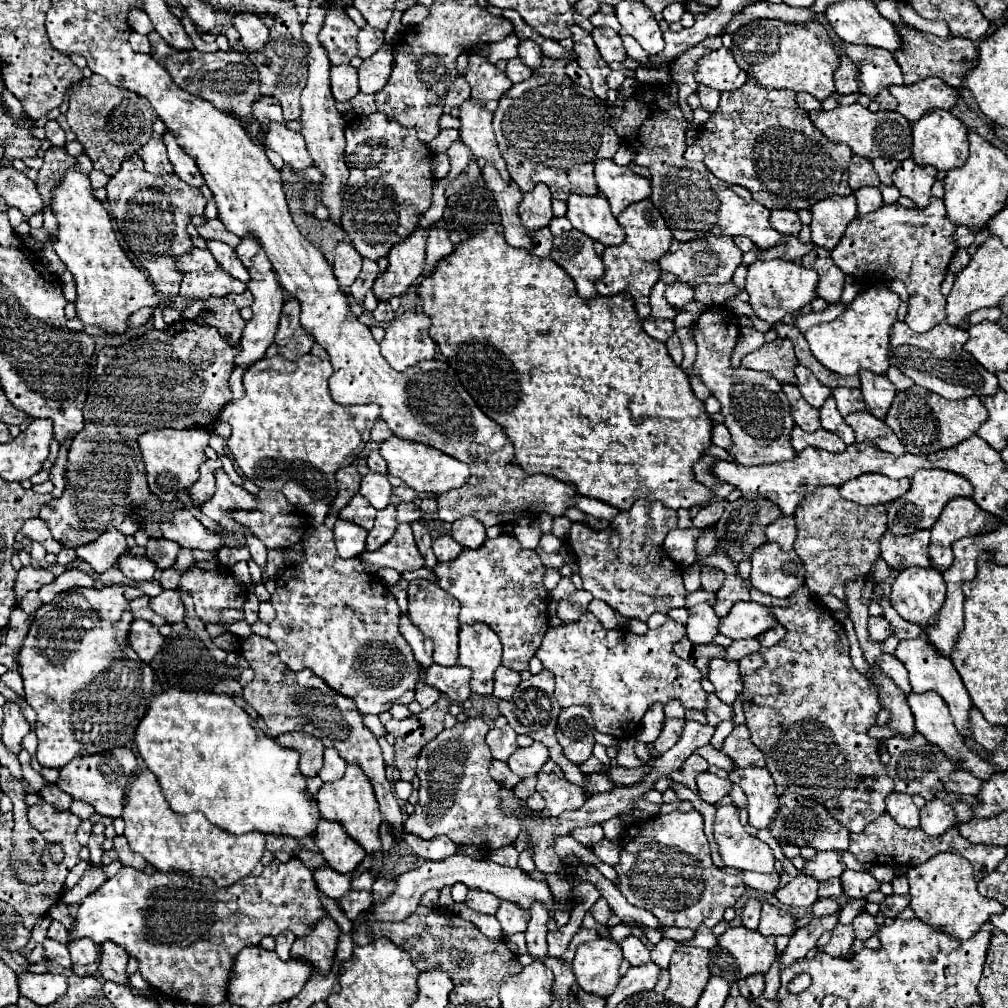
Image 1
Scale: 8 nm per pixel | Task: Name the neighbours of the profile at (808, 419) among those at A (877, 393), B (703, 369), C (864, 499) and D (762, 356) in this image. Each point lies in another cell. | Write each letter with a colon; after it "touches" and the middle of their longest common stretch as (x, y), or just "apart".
A: apart
B: touches (789, 404)
C: apart
D: touches (789, 383)

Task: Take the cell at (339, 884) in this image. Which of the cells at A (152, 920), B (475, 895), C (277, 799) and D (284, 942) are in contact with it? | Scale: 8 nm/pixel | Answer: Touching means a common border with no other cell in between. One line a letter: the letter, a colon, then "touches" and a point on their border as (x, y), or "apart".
A: touches (315, 882)
B: apart
C: apart
D: apart

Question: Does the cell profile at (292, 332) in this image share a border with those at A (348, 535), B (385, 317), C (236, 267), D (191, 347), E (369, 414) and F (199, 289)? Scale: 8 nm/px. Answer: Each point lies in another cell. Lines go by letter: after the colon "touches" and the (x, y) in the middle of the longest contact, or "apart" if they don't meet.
A: apart
B: apart
C: apart
D: apart
E: touches (292, 359)
F: apart

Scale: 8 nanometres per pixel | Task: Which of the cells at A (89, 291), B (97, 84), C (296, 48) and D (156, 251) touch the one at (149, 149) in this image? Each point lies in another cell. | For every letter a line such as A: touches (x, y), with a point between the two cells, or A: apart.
A: apart
B: touches (145, 143)
C: apart
D: touches (149, 171)

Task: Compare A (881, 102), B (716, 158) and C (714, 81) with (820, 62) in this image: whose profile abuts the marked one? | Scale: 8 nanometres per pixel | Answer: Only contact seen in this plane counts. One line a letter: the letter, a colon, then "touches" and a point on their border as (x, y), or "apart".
A: apart
B: touches (769, 87)
C: touches (737, 63)

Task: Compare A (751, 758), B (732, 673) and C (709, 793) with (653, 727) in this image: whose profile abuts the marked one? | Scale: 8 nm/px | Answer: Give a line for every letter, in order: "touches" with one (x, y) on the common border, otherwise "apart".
A: apart
B: apart
C: apart

